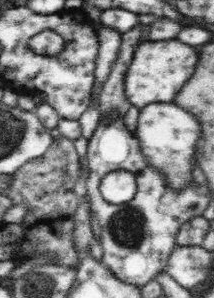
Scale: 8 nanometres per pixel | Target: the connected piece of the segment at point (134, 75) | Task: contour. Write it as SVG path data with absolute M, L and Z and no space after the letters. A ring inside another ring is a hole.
M143 39L133 53L133 58L129 61L124 78L125 99L138 107L144 107L152 102L172 102L176 95L176 87L192 75L192 67L196 67L196 51L176 39L168 41L150 41Z

